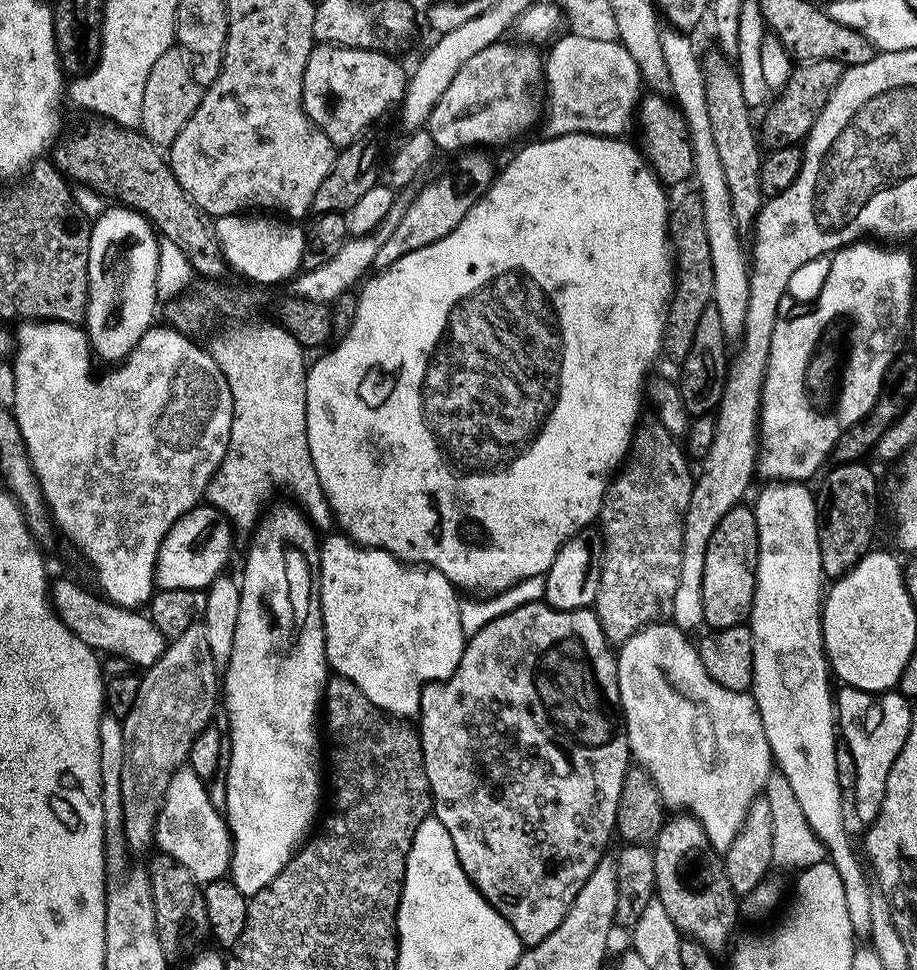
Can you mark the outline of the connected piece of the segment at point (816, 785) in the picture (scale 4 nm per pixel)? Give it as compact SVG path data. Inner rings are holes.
M773 481L763 485L756 502L752 504L758 524L759 554L756 567L754 602L751 604L752 687L750 689L762 718L763 730L770 743L773 761L790 784L800 803L811 830L821 841L827 859L838 870L845 887L846 910L857 939L867 939L872 930L870 880L854 852L846 830L844 801L836 775L835 750L838 743L838 724L835 715L834 694L830 690L830 669L824 652L824 632L821 629L824 575L821 570L821 552L818 550L817 508L813 491L799 481Z

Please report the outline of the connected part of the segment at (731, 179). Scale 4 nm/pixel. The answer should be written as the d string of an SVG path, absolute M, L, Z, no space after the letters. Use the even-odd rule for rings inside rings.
M716 50L708 57L703 57L706 104L709 106L714 143L718 148L719 161L722 162L722 171L732 199L733 220L738 229L745 230L755 225L760 206L766 199L760 192L762 146L758 141L757 129L755 127L752 129L753 113L748 107L746 98L742 98L740 73L731 63L724 64L723 59L725 57Z

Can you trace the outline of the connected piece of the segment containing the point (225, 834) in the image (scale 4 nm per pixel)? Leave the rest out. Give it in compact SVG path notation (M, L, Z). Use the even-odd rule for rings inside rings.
M190 767L177 770L170 778L160 802L160 815L156 818L154 844L163 855L174 858L203 886L221 879L232 862L232 833L221 809L212 805L208 797L209 785Z

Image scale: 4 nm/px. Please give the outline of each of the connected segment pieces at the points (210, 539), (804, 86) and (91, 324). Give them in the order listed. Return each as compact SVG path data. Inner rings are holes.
M197 506L174 526L162 538L158 558L156 559L156 588L178 590L191 588L206 590L215 582L216 577L225 571L228 559L232 556L233 525L216 508Z
M834 59L805 61L793 67L788 84L779 91L777 96L780 97L771 101L773 104L760 125L761 143L769 149L793 147L801 143L809 132L806 126L813 126L844 69L845 65ZM782 132L784 140L778 140Z
M108 206L95 217L90 234L90 254L88 255L88 307L86 331L93 353L104 360L120 362L127 360L136 348L136 343L144 337L146 330L153 327L152 315L156 312L155 278L158 275L159 260L158 233L149 223L147 216L135 208Z

